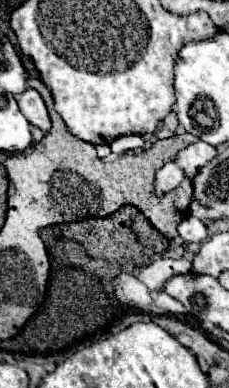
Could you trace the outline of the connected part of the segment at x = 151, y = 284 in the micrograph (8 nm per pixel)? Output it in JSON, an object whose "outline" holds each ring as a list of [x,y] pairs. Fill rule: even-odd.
{"outline":[[[155,257],[149,265],[139,267],[133,271],[133,275],[149,289],[149,291],[161,291],[165,281],[179,273],[189,273],[193,267],[187,259],[167,259],[167,257]]]}

